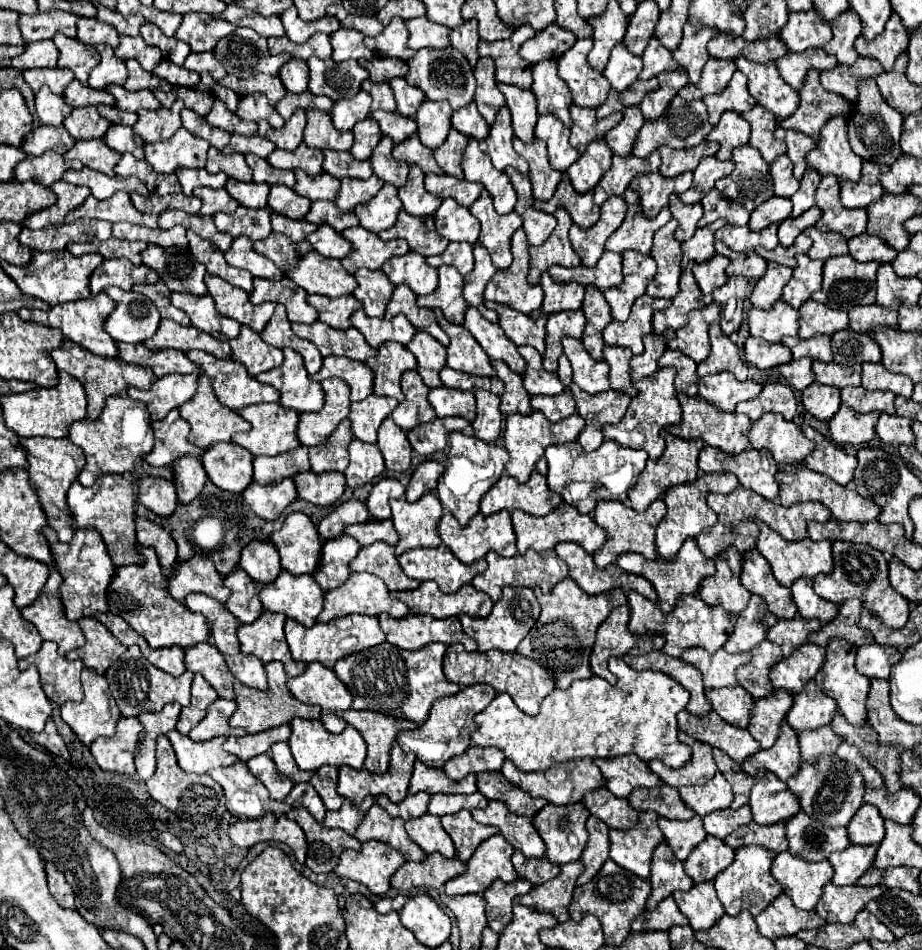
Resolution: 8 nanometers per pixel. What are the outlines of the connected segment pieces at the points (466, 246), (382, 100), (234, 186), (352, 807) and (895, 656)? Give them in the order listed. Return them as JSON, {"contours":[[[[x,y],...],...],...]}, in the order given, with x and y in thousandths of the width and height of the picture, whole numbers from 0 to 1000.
{"contours":[[[[487,256],[478,268],[463,271],[463,277],[472,283],[478,279],[491,279],[500,289],[507,289],[513,285],[513,260],[511,256]]],[[[400,83],[394,87],[394,94],[402,98],[405,111],[402,115],[415,115],[415,117],[428,117],[428,104],[422,87],[402,87]]],[[[248,188],[244,193],[244,199],[264,218],[274,218],[274,220],[290,218],[290,207],[292,207],[292,195],[290,193],[264,193],[264,191]]],[[[398,839],[392,847],[385,847],[385,845],[381,845],[376,841],[368,854],[355,854],[350,866],[352,866],[352,871],[368,871],[368,873],[372,873],[372,875],[383,879],[387,868],[396,860],[396,854],[405,847],[405,843],[407,843],[405,839]]],[[[938,677],[936,681],[930,681],[927,702],[943,715],[962,715],[966,702],[975,696],[975,692],[977,685],[973,681]]]]}

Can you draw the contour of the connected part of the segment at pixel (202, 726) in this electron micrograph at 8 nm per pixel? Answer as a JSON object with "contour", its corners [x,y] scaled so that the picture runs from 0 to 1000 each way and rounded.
{"contour":[[[235,736],[233,740],[229,740],[229,744],[225,746],[225,753],[220,755],[220,759],[209,765],[205,769],[205,776],[209,780],[227,780],[235,774],[242,774],[242,776],[248,776],[248,774],[255,774],[257,767],[251,767],[248,765],[248,755],[253,753],[255,748],[255,738],[246,738],[246,736]]]}

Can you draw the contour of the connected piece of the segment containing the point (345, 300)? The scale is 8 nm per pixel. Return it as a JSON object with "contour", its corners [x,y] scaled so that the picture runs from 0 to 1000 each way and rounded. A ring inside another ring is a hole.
{"contour":[[[335,311],[333,319],[344,325],[346,338],[363,344],[363,346],[379,346],[381,344],[381,329],[392,325],[389,317],[383,311],[372,313],[350,313],[350,311]]]}

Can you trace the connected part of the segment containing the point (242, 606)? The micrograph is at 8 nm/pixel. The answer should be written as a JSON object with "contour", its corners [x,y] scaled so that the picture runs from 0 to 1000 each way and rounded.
{"contour":[[[264,599],[253,601],[251,605],[242,607],[242,612],[244,618],[251,622],[244,641],[248,641],[259,656],[274,656],[285,643],[281,633],[283,616],[277,614]]]}

